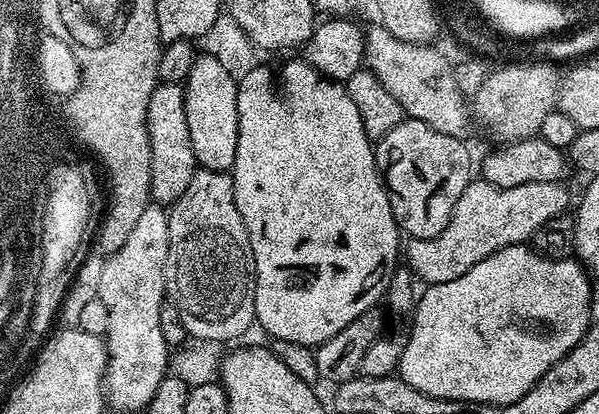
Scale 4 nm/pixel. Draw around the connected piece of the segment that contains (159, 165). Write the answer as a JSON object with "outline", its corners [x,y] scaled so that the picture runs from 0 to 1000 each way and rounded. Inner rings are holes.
{"outline":[[[265,198],[254,217],[254,237],[247,237],[244,312],[250,326],[250,399],[254,401],[250,469],[270,498],[292,493],[301,478],[301,469],[307,469],[307,459],[314,459],[314,440],[321,440],[327,413],[304,217],[304,203]]]}

